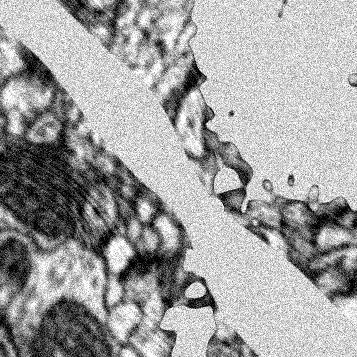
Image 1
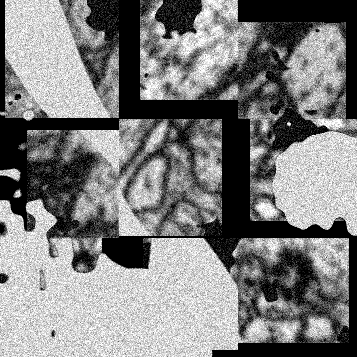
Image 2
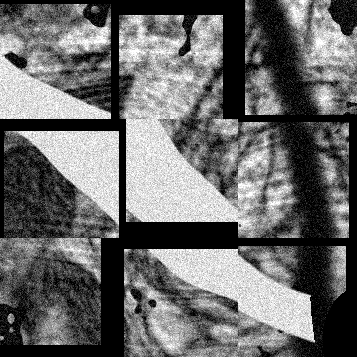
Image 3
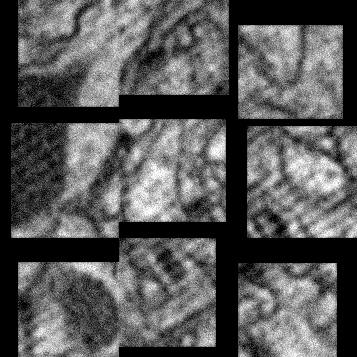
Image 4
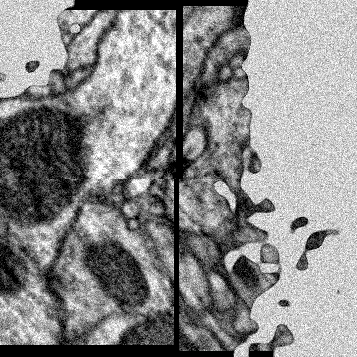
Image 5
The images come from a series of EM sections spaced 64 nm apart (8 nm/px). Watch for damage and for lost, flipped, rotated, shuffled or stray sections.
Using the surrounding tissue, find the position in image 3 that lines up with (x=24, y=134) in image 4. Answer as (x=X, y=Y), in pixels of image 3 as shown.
(x=36, y=181)

